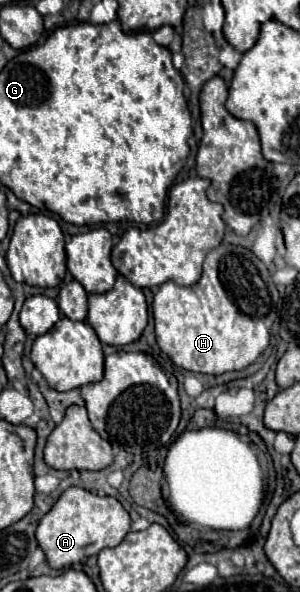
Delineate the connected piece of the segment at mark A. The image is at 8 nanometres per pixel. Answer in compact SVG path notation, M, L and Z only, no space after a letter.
M82 487L66 489L54 507L40 519L36 541L52 569L64 569L80 563L90 555L98 555L104 547L116 547L130 531L130 515L114 497L100 497Z

